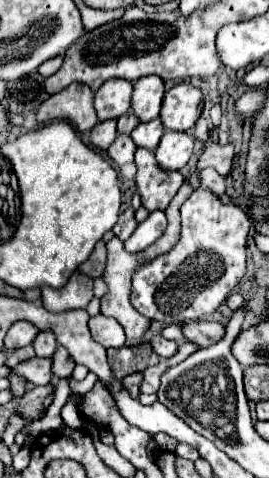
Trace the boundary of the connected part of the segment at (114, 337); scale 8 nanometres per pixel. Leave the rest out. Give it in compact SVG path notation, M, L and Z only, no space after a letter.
M105 315L91 317L89 319L89 329L91 329L91 337L99 345L103 345L105 349L109 349L109 347L119 349L125 343L123 327L113 317L105 317Z

